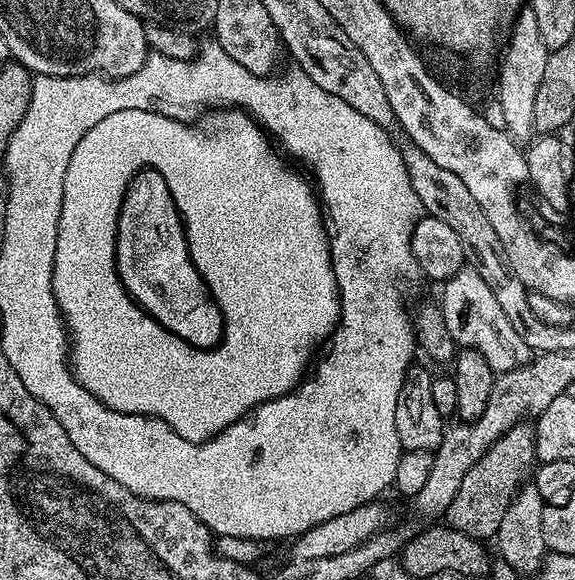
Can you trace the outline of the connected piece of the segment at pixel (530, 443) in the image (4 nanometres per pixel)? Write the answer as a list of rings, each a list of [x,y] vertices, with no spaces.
[[[518,421],[515,426],[505,431],[466,473],[456,498],[449,504],[445,515],[446,525],[470,538],[494,539],[501,528],[501,519],[504,518],[505,512],[509,512],[509,504],[515,491],[520,490],[532,477],[536,462],[535,427],[526,421]]]

